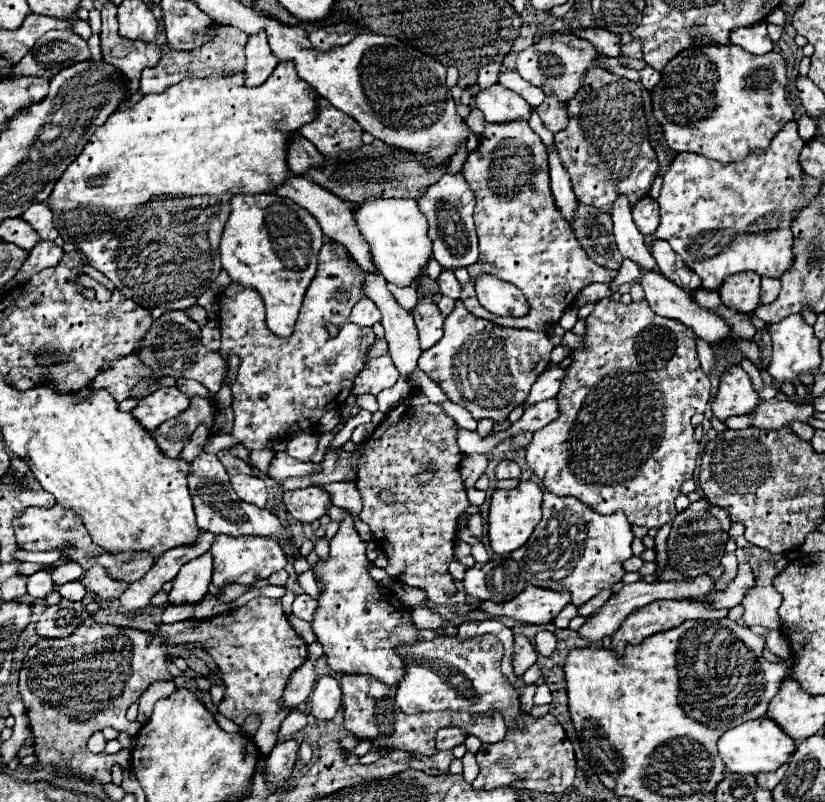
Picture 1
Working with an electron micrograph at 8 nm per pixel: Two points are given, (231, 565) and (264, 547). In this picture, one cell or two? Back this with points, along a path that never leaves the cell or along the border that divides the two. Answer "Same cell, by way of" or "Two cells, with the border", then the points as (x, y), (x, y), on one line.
Same cell, by way of (233, 565)

